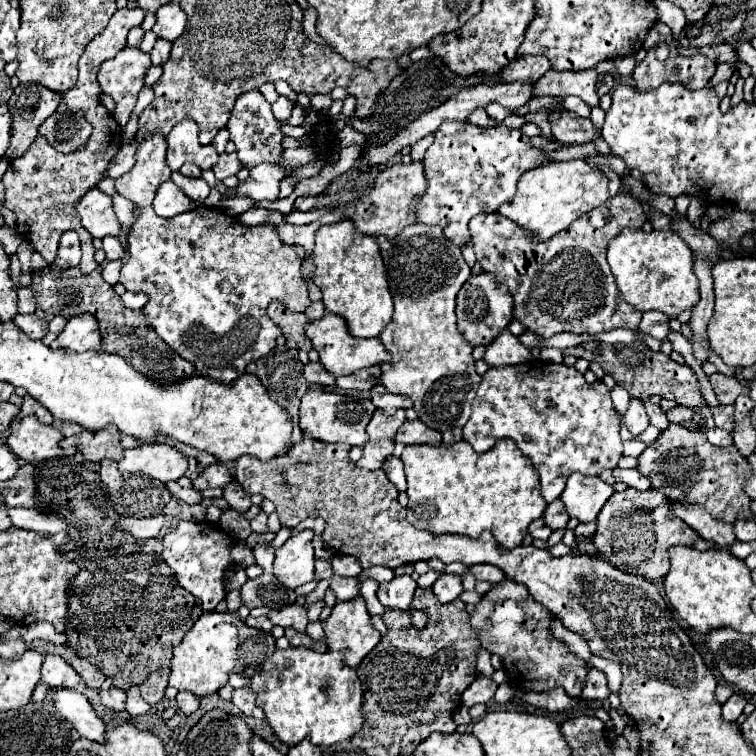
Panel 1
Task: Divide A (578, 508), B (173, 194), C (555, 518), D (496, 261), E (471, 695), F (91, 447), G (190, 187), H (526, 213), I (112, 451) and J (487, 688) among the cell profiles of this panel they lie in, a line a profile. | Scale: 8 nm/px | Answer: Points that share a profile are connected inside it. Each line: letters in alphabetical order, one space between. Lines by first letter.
A
B
C
D
E J
F I
G
H

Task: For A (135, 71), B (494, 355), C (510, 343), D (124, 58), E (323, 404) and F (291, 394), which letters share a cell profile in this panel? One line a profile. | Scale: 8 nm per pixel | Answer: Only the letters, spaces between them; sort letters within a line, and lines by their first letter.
A D
B C
E
F

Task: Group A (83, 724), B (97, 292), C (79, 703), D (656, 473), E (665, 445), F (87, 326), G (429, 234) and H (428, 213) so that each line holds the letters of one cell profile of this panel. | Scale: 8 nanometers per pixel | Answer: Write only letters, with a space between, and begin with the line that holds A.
A C
B
D E
F
G
H

